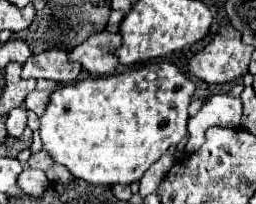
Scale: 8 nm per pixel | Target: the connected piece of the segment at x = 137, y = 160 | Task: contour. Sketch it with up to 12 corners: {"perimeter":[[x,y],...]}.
{"perimeter":[[155,61],[59,87],[43,149],[131,185],[187,135],[195,83]]}

